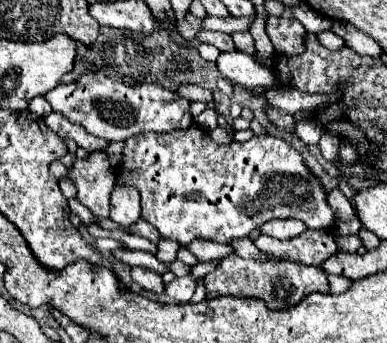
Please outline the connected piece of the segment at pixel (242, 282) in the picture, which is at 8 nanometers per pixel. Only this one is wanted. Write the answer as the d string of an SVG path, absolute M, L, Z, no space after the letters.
M234 254L218 260L216 268L210 274L206 274L202 280L206 292L218 292L222 296L238 296L238 298L258 298L270 310L288 310L290 306L300 304L300 300L312 292L330 292L326 272L318 266L246 260Z

